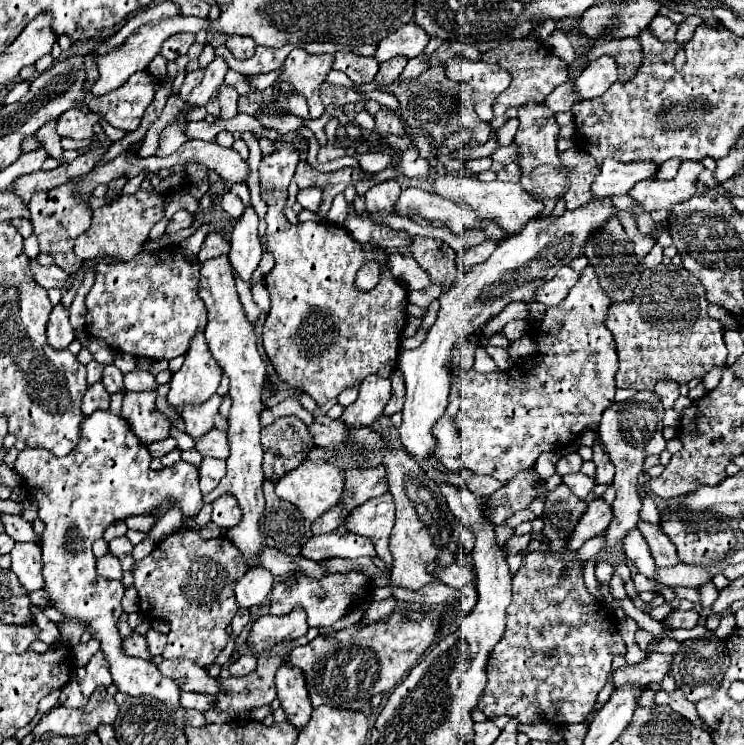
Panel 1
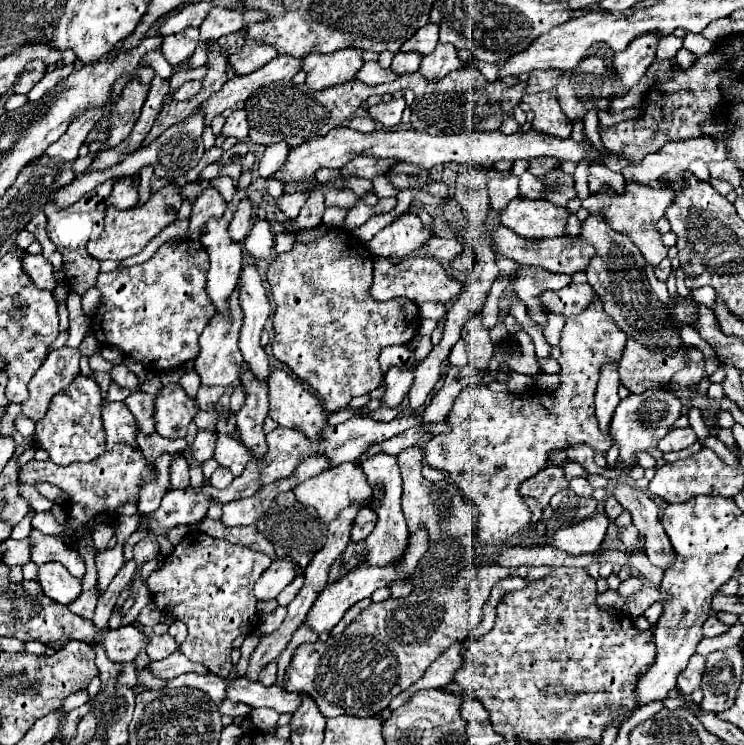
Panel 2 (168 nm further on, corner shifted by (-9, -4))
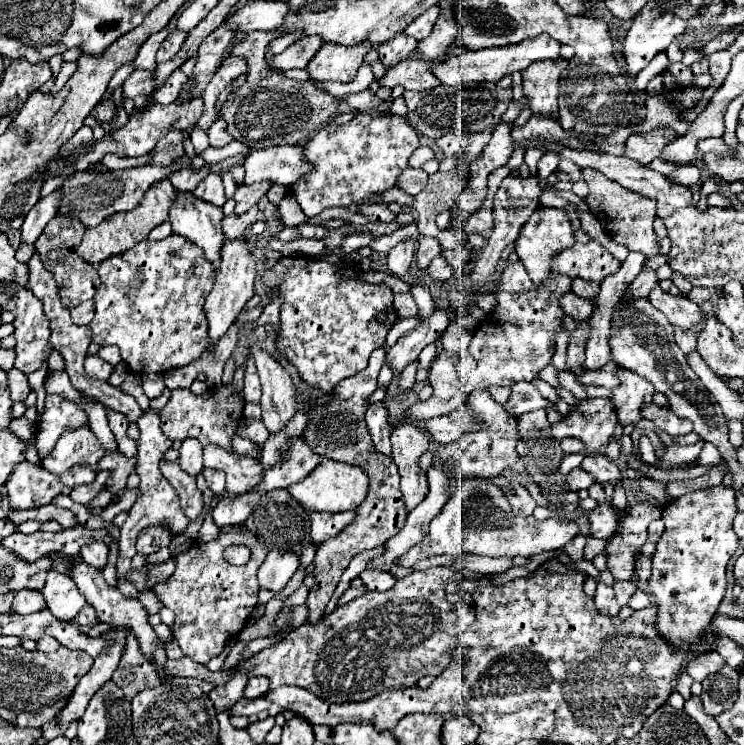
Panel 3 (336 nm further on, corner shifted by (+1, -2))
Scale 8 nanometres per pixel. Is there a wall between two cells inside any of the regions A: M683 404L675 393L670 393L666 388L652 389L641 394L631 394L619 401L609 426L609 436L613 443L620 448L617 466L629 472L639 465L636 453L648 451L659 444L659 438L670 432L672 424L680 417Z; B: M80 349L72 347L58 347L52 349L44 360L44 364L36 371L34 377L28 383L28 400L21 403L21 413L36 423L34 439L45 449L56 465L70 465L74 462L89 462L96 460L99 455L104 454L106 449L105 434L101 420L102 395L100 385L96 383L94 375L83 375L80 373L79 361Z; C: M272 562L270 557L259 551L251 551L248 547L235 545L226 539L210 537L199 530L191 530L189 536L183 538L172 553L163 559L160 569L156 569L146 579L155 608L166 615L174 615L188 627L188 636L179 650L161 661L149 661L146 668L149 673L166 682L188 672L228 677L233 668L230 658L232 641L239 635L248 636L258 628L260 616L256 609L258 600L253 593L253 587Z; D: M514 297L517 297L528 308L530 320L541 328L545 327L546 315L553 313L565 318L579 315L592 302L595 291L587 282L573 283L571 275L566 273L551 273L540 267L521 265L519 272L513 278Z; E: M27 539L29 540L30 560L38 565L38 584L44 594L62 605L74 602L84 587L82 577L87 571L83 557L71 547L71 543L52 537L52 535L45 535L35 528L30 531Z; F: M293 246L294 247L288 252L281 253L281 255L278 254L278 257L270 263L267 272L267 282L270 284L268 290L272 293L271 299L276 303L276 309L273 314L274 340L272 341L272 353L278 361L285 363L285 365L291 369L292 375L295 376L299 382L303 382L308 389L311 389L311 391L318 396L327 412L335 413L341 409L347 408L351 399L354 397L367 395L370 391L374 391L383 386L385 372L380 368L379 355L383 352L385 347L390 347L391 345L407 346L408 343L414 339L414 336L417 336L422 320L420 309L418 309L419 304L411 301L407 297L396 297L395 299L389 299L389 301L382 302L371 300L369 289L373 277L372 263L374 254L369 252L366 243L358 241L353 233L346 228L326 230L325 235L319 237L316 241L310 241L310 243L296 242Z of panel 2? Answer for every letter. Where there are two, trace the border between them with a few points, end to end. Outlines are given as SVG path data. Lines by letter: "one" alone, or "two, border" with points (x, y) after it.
A: one
B: two, border (79, 372), (65, 388), (56, 392), (51, 397), (44, 414), (35, 422)
C: two, border (178, 651), (189, 660), (203, 664), (210, 672)
D: two, border (571, 282), (555, 290), (544, 289), (538, 295), (538, 300), (548, 312)
E: two, border (38, 565), (46, 561), (56, 560), (73, 576), (82, 581)
F: one

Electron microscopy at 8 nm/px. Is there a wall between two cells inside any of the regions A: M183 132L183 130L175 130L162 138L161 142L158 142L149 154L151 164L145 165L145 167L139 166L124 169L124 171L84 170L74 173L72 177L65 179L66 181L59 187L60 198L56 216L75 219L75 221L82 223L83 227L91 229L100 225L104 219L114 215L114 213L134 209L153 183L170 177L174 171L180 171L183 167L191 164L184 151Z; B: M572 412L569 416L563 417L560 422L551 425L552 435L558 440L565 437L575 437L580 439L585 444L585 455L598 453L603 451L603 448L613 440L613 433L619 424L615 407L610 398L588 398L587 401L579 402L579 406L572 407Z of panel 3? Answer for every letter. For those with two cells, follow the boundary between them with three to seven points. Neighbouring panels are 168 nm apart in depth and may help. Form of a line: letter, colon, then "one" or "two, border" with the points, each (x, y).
A: two, border (185, 156), (175, 158), (166, 164), (151, 163)
B: one

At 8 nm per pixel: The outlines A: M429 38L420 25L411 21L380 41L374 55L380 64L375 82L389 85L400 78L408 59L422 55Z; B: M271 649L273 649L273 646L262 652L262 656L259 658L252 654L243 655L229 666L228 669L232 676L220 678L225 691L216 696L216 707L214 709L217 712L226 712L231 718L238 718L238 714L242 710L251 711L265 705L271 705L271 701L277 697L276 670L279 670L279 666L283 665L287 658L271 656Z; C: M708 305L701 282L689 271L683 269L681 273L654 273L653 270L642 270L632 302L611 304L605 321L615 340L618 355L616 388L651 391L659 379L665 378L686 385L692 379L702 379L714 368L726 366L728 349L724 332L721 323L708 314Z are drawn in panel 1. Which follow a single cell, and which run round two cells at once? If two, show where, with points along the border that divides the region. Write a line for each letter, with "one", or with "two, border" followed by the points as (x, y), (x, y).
A: two, border (408, 58), (403, 55), (397, 55), (379, 63)
B: two, border (258, 658), (253, 672), (244, 676), (232, 676)
C: one

